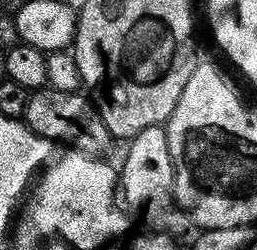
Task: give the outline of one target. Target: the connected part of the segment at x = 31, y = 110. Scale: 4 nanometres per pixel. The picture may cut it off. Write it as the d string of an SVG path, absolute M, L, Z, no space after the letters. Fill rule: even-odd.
M48 85L34 90L27 101L23 122L41 139L51 139L58 145L82 151L85 155L108 156L108 151L115 145L114 135L103 121L94 100L88 94L81 94L80 90L54 91Z

